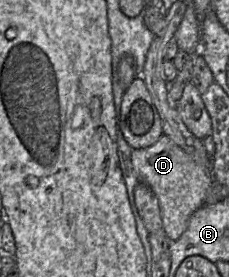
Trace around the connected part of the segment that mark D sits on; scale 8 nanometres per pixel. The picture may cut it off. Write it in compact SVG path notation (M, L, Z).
M162 135L153 145L132 149L131 162L138 179L156 195L163 229L170 240L177 240L187 229L192 214L205 204L213 183L211 169L204 169L168 136Z

